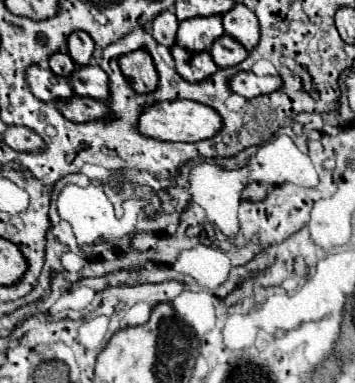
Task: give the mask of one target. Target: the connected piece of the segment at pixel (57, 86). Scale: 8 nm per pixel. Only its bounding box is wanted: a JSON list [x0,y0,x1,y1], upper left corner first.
[27,65,73,103]

